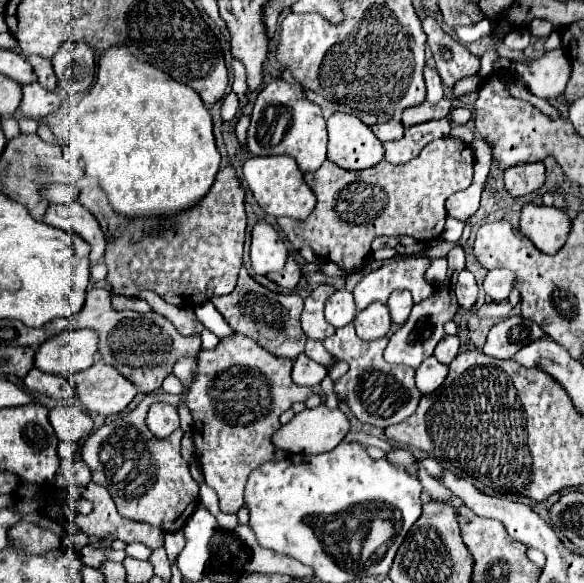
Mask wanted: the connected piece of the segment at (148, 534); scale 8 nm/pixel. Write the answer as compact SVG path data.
M90 481L90 483L88 483L86 487L82 487L80 491L82 498L92 501L94 509L92 509L92 513L90 513L88 517L78 515L78 519L76 519L76 525L82 529L82 533L74 535L74 539L72 539L72 541L74 541L74 547L76 547L78 551L80 551L84 545L88 545L88 535L96 535L96 537L116 537L116 539L122 539L122 541L138 541L138 543L144 543L146 547L150 547L152 551L158 549L158 547L162 547L162 543L164 543L164 531L160 531L160 529L156 529L156 527L152 527L152 525L140 523L140 521L132 521L132 519L120 517L118 511L116 511L116 505L114 505L114 501L112 501L112 497L110 497L110 493L108 493L108 489L104 489L104 487L100 487L100 485L94 485L94 483Z

